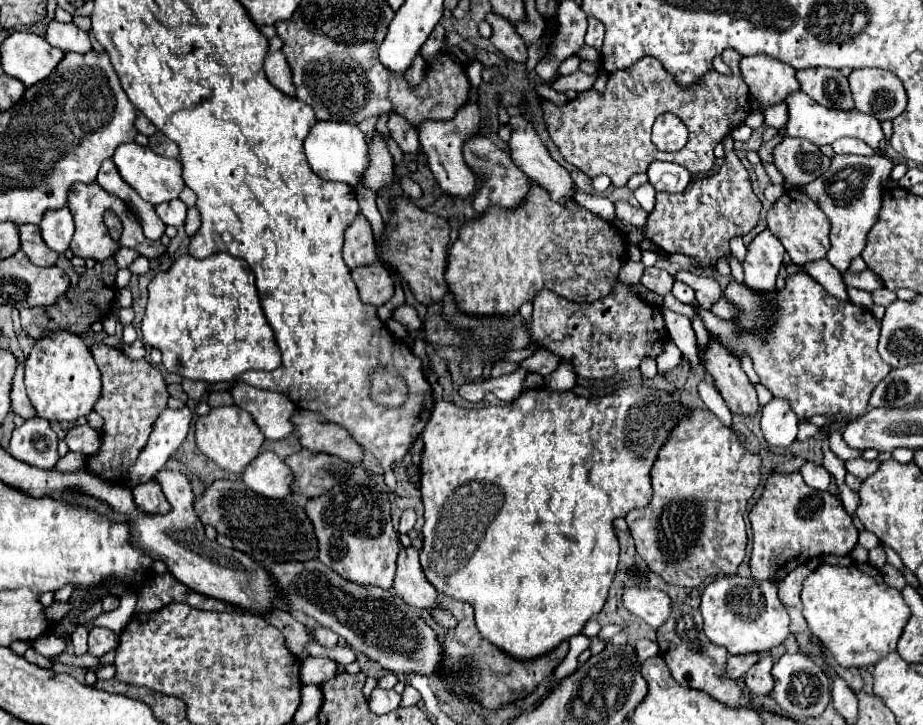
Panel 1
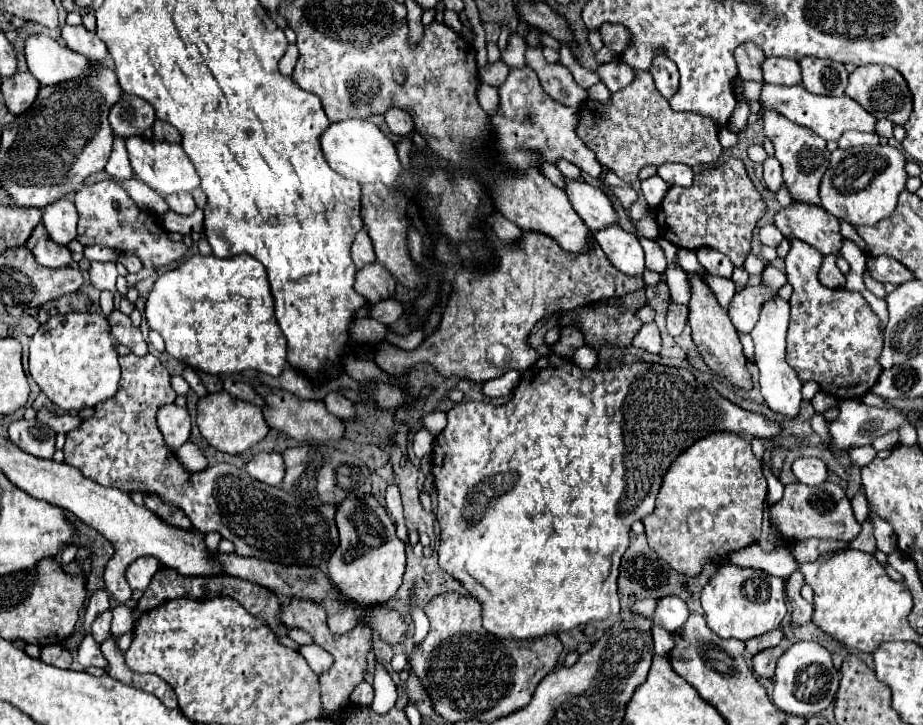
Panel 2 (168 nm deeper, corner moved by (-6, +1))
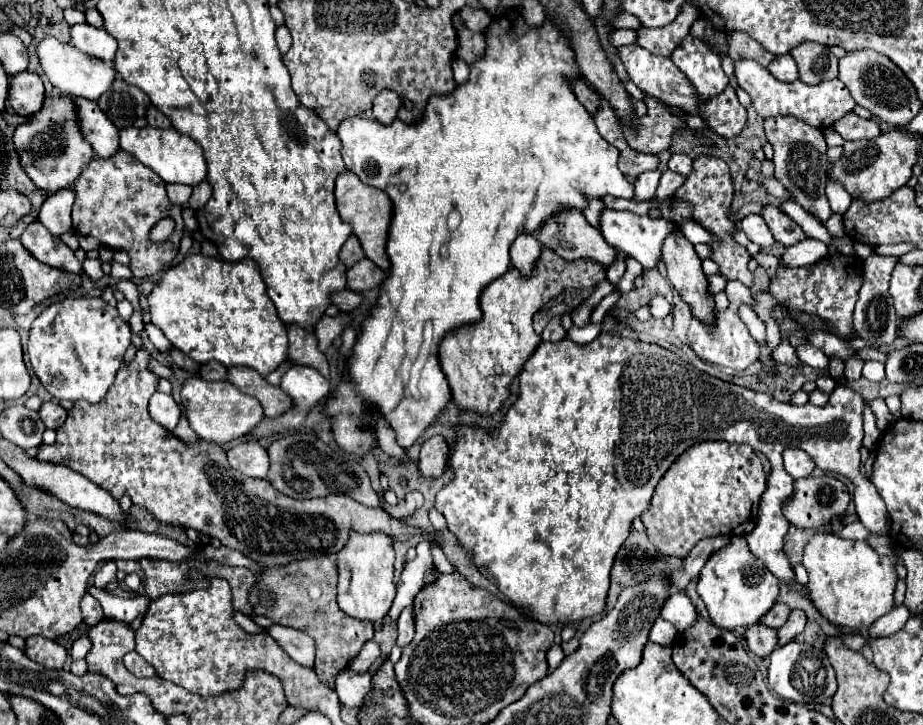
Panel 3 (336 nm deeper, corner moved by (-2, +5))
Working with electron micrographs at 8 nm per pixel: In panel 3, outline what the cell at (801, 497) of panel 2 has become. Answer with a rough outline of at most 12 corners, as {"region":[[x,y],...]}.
{"region":[[833,476],[795,480],[783,514],[803,530],[843,516],[851,496]]}

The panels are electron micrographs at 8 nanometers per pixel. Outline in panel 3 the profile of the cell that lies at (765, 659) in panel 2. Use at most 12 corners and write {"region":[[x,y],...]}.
{"region":[[761,622],[747,628],[749,650],[765,658],[777,646],[777,632]]}

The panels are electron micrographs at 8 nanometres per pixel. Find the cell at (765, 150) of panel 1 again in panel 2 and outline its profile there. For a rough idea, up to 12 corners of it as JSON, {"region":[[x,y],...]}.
{"region":[[769,156],[763,162],[763,178],[776,194],[783,183],[782,167]]}

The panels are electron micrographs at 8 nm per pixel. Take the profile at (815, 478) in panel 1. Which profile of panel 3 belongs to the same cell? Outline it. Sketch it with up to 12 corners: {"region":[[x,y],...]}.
{"region":[[799,448],[783,452],[785,470],[797,480],[815,470],[809,454]]}

